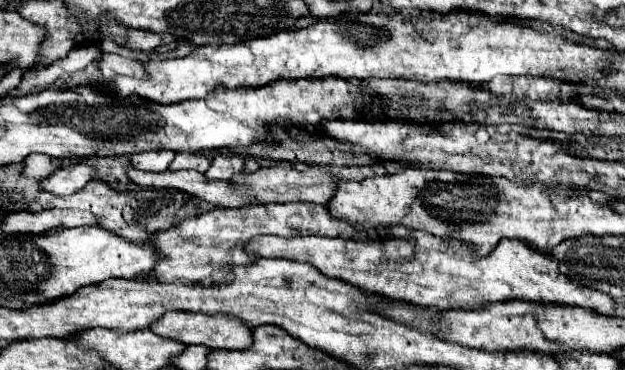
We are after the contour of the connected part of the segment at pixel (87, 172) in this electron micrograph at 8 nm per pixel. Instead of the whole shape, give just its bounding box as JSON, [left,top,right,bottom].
[42,164,94,196]

